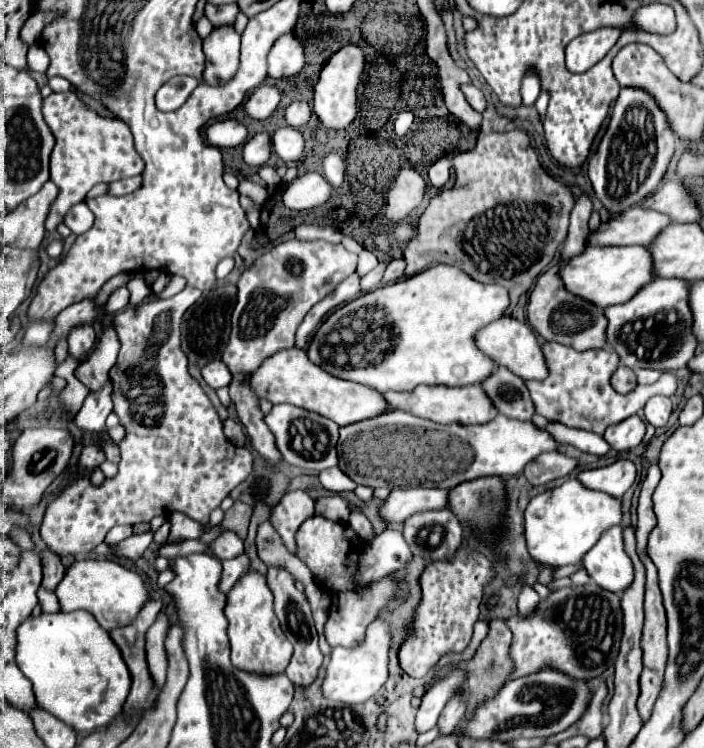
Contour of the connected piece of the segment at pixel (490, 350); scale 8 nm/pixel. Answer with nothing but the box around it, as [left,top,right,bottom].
[474,318,548,380]

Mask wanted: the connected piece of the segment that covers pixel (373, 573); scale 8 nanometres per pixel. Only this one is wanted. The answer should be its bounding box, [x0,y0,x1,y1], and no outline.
[356,528,412,584]

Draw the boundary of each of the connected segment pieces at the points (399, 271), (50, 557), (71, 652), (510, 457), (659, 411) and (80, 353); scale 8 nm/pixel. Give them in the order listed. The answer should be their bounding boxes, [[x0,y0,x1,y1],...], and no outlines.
[[382,258,406,284],[40,548,66,590],[16,612,130,732],[338,410,556,488],[644,396,672,426],[68,324,96,364]]

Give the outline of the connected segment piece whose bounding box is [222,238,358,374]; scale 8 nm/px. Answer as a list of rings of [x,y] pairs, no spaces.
[[[286,240],[268,250],[266,266],[260,266],[260,258],[238,280],[238,302],[232,312],[232,334],[222,354],[232,374],[252,372],[260,366],[264,356],[294,346],[294,334],[304,320],[306,312],[322,300],[328,292],[356,270],[358,256],[348,252],[342,244],[330,244],[324,240]]]

